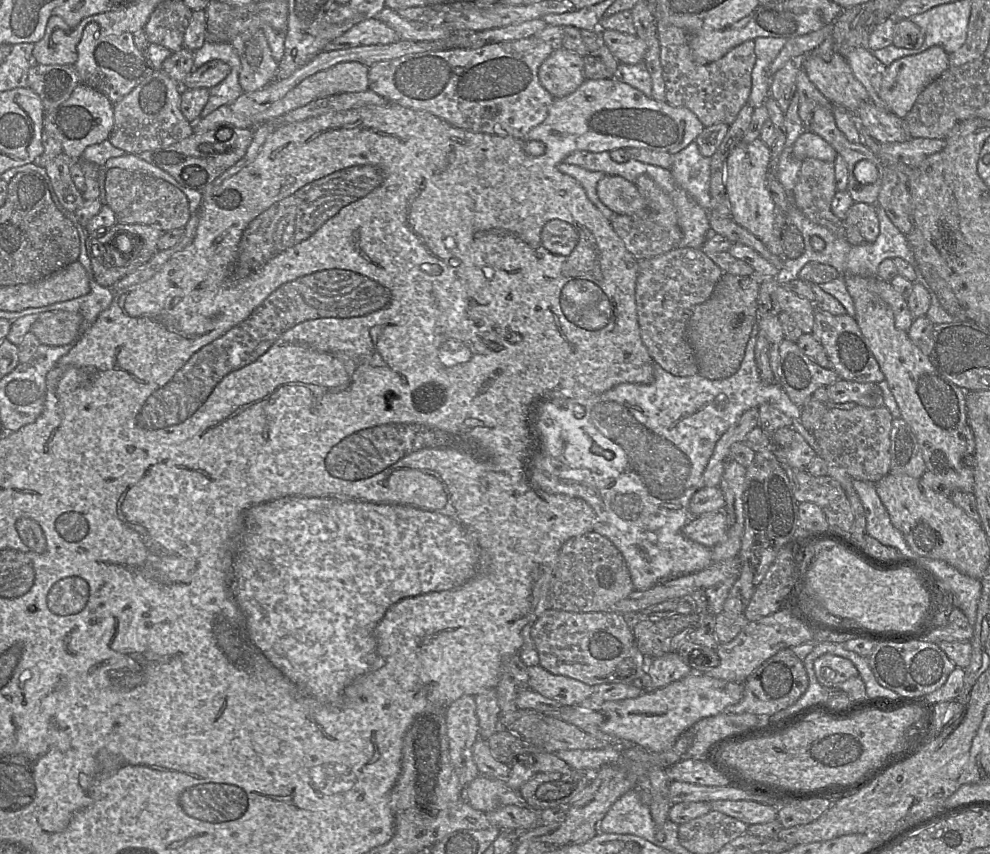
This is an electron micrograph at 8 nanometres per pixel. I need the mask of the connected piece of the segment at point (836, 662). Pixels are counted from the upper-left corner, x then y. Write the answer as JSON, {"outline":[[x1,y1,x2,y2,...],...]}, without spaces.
{"outline":[[824,654,814,661,814,673,817,681,826,689,837,683,859,676,854,664,843,657]]}

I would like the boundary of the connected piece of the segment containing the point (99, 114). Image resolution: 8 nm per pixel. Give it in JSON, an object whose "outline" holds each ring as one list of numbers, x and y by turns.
{"outline":[[79,84,70,97,54,110,45,112,43,130,58,139,65,154,73,160,81,159,82,153,90,145,109,139,114,125,114,104,101,92]]}

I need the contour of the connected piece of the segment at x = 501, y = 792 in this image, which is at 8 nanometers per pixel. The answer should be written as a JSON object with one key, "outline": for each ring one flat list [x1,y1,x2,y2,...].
{"outline":[[478,776,463,789,463,798,477,811,488,813,506,805,515,805,520,808,528,808,528,804,519,791,509,788,502,780]]}

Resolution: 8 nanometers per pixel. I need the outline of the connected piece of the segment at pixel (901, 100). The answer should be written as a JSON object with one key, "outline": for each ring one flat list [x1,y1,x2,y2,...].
{"outline":[[935,45,919,54,905,56,892,62,883,75,879,91,888,111,904,118,925,87,949,68,948,60,949,54,941,46]]}

